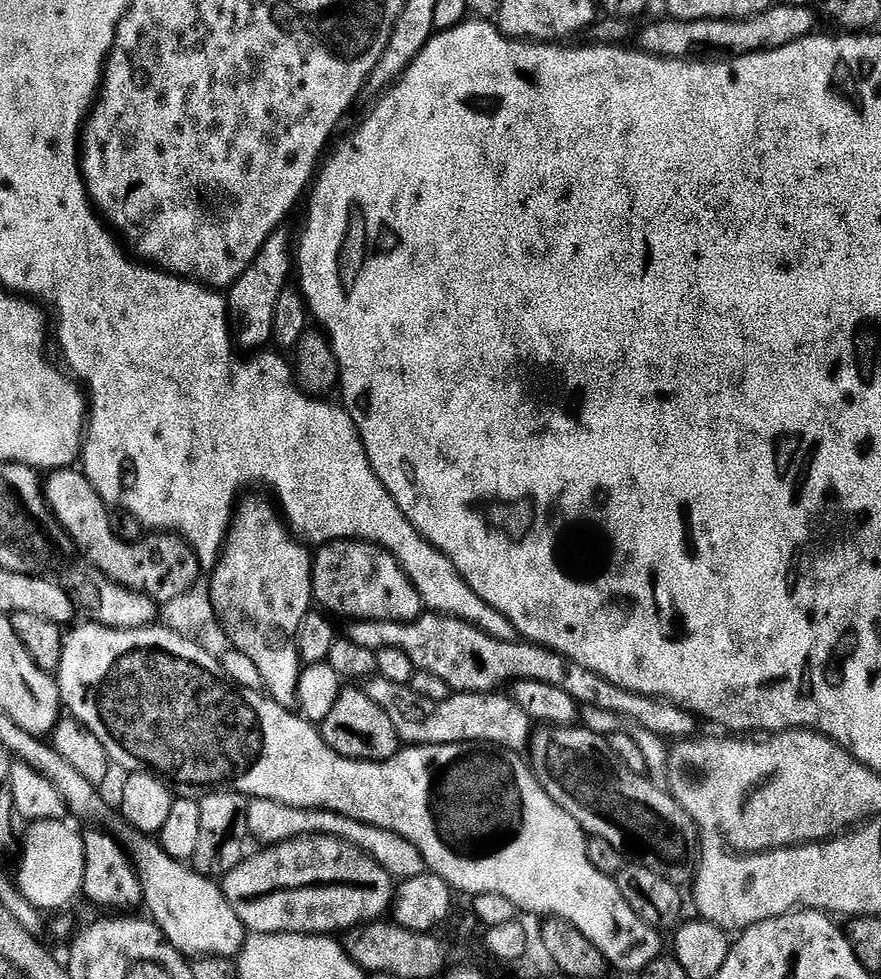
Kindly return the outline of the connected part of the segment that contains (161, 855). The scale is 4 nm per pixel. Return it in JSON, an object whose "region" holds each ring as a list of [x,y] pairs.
{"region":[[[123,818],[113,822],[110,832],[124,845],[124,851],[136,867],[147,915],[178,951],[188,958],[239,957],[244,949],[246,929],[215,879],[203,876],[187,863],[170,858],[151,835],[140,832]]]}

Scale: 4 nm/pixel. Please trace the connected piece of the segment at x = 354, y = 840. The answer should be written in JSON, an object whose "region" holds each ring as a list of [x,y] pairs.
{"region":[[[270,798],[249,799],[248,834],[255,843],[257,840],[260,846],[281,844],[287,840],[296,840],[299,836],[333,836],[362,850],[397,881],[418,878],[426,870],[422,850],[418,850],[418,846],[414,846],[414,842],[402,838],[402,834],[394,834],[390,830],[382,830],[378,826],[358,822],[354,818],[331,812],[325,808],[286,806],[282,802],[274,802]]]}

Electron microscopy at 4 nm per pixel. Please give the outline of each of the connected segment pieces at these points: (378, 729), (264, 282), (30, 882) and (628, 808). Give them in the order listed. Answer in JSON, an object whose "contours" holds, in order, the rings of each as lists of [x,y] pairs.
{"contours":[[[[360,686],[341,687],[338,702],[334,702],[334,710],[330,710],[324,723],[319,725],[319,729],[324,741],[339,756],[345,756],[351,760],[373,760],[384,764],[390,758],[394,758],[394,754],[402,747],[401,738],[394,730],[394,722],[390,722],[390,714],[386,714],[382,706],[370,702],[370,698]]],[[[281,226],[274,234],[270,234],[254,262],[250,262],[250,266],[246,266],[244,273],[227,289],[228,326],[239,347],[241,344],[244,348],[252,348],[248,350],[260,350],[272,344],[274,306],[278,306],[282,290],[289,287],[288,275],[294,272],[294,236],[286,229]]],[[[57,818],[55,820],[40,820],[39,822],[36,822],[36,825],[28,832],[28,841],[25,842],[24,853],[20,856],[20,869],[18,869],[17,872],[15,870],[14,872],[14,881],[20,892],[39,910],[47,910],[46,908],[60,908],[56,910],[67,909],[64,907],[66,907],[75,896],[79,897],[84,887],[84,838],[79,831],[76,833],[70,825],[63,824],[62,821],[63,819]]],[[[540,726],[533,731],[530,741],[530,767],[536,773],[536,781],[544,787],[546,794],[554,798],[566,814],[570,814],[580,823],[588,836],[606,838],[625,857],[644,864],[650,870],[662,874],[677,886],[683,885],[684,872],[680,869],[683,860],[699,861],[700,830],[695,822],[682,810],[682,806],[673,798],[671,791],[659,788],[648,781],[647,775],[639,776],[624,765],[610,750],[607,739],[588,728],[554,728]]]]}

